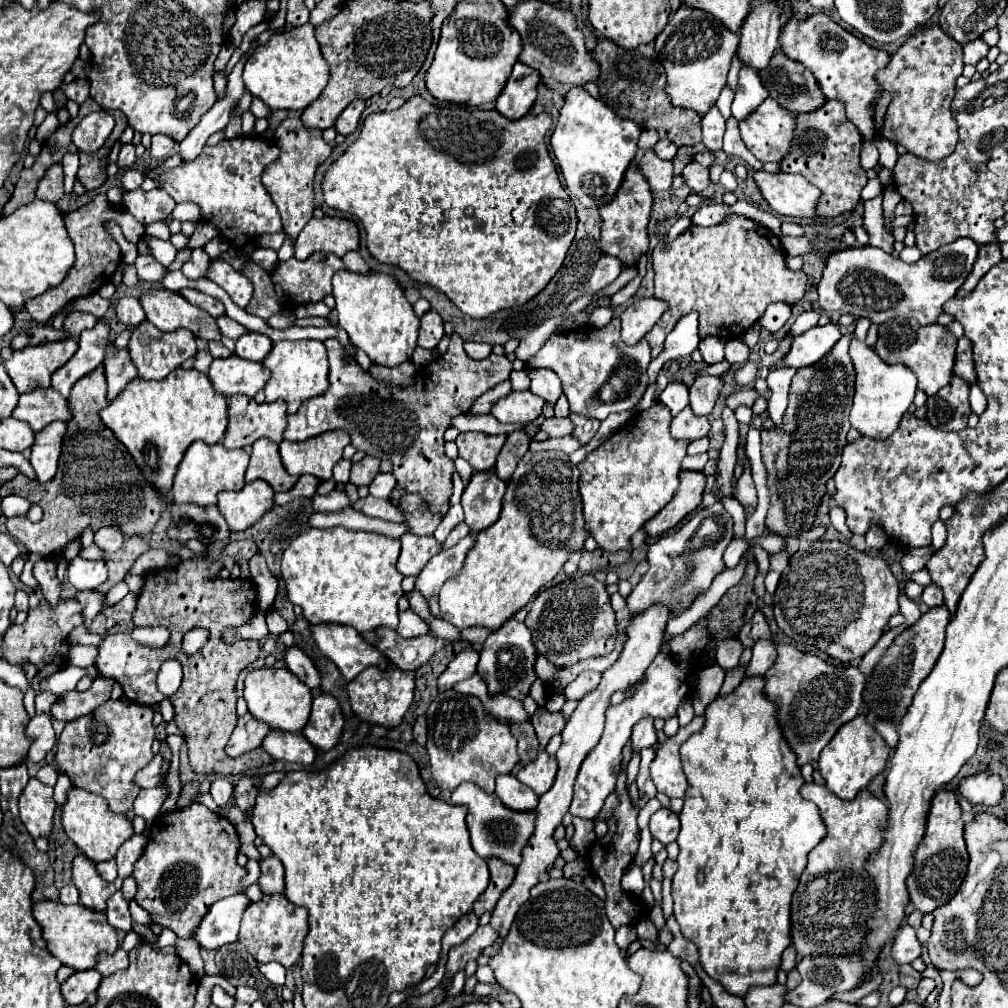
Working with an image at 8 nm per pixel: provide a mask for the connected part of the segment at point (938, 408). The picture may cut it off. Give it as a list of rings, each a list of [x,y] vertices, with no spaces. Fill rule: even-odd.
[[[957,375],[947,387],[927,399],[927,419],[941,431],[965,429],[969,413],[969,383]]]

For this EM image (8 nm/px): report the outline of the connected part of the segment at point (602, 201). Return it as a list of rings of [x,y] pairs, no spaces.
[[[575,87],[565,97],[551,147],[559,161],[567,189],[585,207],[603,207],[621,187],[627,167],[637,155],[641,125],[617,117],[603,101],[591,97],[583,87]]]

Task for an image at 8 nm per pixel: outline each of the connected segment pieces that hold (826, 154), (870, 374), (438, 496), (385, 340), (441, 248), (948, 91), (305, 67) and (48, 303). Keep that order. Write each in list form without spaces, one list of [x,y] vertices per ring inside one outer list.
[[[827,101],[815,113],[797,115],[795,139],[789,155],[785,157],[785,161],[781,161],[781,169],[803,175],[809,183],[821,189],[821,217],[839,217],[853,211],[853,207],[861,201],[861,191],[867,183],[867,175],[859,165],[861,143],[863,137],[859,129],[847,119],[845,105],[841,101]]]
[[[853,337],[851,341],[851,359],[855,363],[855,397],[851,409],[851,425],[871,439],[887,439],[897,427],[903,413],[909,409],[917,389],[917,377],[905,365],[887,365],[881,357],[867,347],[865,343]]]
[[[453,333],[447,353],[439,361],[433,361],[429,373],[419,373],[411,387],[395,387],[373,379],[353,361],[345,363],[343,347],[337,339],[327,339],[325,347],[331,363],[331,385],[327,393],[305,401],[297,413],[287,417],[289,423],[283,439],[305,441],[325,431],[345,429],[351,433],[351,443],[357,449],[393,463],[399,489],[417,493],[435,515],[445,517],[453,495],[455,463],[445,455],[443,435],[451,427],[453,417],[467,413],[477,397],[509,379],[511,361],[505,355],[493,353],[487,359],[475,361],[463,351],[463,339]]]
[[[341,271],[333,277],[333,297],[337,301],[339,327],[347,331],[351,343],[367,353],[375,365],[401,365],[409,361],[417,347],[419,317],[405,299],[403,289],[391,275]]]
[[[415,95],[399,109],[373,113],[363,121],[359,139],[353,145],[349,145],[349,149],[325,173],[325,181],[323,181],[325,203],[333,209],[359,217],[359,221],[363,223],[367,231],[367,249],[379,263],[387,263],[387,265],[395,265],[403,269],[413,281],[425,283],[443,291],[449,297],[449,301],[455,307],[459,307],[465,315],[473,319],[483,319],[495,311],[523,305],[529,299],[533,299],[539,291],[543,291],[562,266],[567,249],[575,237],[575,225],[577,225],[575,205],[569,193],[563,189],[555,163],[549,157],[549,151],[545,145],[545,133],[551,129],[551,125],[553,125],[553,119],[549,113],[537,113],[537,115],[527,113],[521,119],[507,119],[497,109],[465,107],[457,103],[431,105],[423,97]]]
[[[939,25],[925,27],[911,35],[893,55],[883,71],[877,71],[879,91],[873,103],[869,105],[875,121],[877,137],[887,139],[895,145],[903,145],[909,153],[927,159],[941,161],[955,151],[957,145],[957,123],[951,113],[951,101],[955,97],[955,81],[963,73],[963,47],[953,41],[947,33],[941,31]]]
[[[311,23],[273,35],[265,45],[255,49],[255,53],[247,59],[243,71],[245,87],[273,111],[303,111],[321,95],[327,81],[329,63],[323,59],[319,51],[315,27]]]
[[[97,195],[91,203],[79,207],[77,211],[73,213],[67,213],[65,215],[65,225],[67,225],[67,233],[75,245],[75,255],[77,255],[77,261],[75,265],[71,267],[67,279],[59,285],[59,287],[53,287],[49,289],[47,293],[43,293],[41,297],[37,299],[31,299],[25,309],[31,313],[31,317],[37,321],[37,323],[45,323],[51,315],[55,315],[57,311],[61,311],[69,301],[73,299],[79,299],[79,297],[87,297],[87,295],[93,295],[97,293],[105,283],[111,281],[117,265],[121,263],[121,249],[119,245],[111,239],[111,235],[103,229],[103,223],[105,221],[115,221],[121,225],[125,238],[133,243],[137,243],[143,235],[145,235],[145,225],[141,225],[131,213],[123,211],[123,209],[115,209],[107,195]]]

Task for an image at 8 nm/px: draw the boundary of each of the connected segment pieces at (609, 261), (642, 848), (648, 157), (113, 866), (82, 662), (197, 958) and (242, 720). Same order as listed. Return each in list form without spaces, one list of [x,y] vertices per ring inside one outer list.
[[[601,255],[601,259],[597,261],[581,295],[593,295],[593,293],[601,291],[609,283],[613,283],[619,277],[619,273],[621,273],[621,261],[611,255]]]
[[[646,827],[641,830],[638,851],[633,859],[633,863],[641,868],[653,856],[651,851],[652,840],[653,838],[650,833],[649,827]]]
[[[645,149],[641,161],[639,161],[639,169],[645,175],[645,179],[651,185],[651,191],[659,193],[659,191],[667,191],[671,187],[671,179],[673,179],[673,163],[659,159],[653,149]]]
[[[113,859],[97,863],[97,871],[105,881],[115,881],[117,879],[117,863]]]
[[[73,645],[69,649],[69,663],[77,667],[89,667],[97,659],[97,647],[83,647],[83,645]]]
[[[178,938],[174,947],[179,957],[184,959],[183,961],[189,965],[191,973],[197,980],[205,976],[204,962],[200,955],[199,944],[195,939],[190,938],[185,940]]]
[[[245,713],[243,717],[239,717],[237,727],[225,747],[225,751],[229,753],[229,757],[239,757],[243,753],[249,753],[257,747],[261,747],[261,741],[265,739],[265,735],[269,733],[269,725],[265,725],[263,721],[257,721],[251,713]]]

